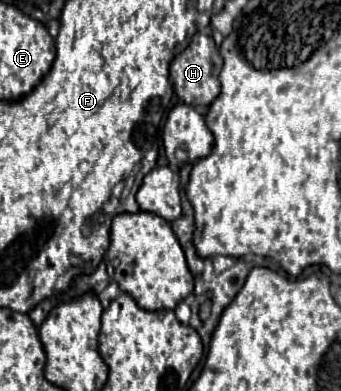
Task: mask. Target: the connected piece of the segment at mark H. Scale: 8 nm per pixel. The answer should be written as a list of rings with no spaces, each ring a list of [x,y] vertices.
[[[196,32],[186,50],[182,50],[170,64],[170,82],[174,92],[184,104],[190,106],[208,106],[220,94],[218,74],[222,70],[222,58],[214,40],[206,32]]]

